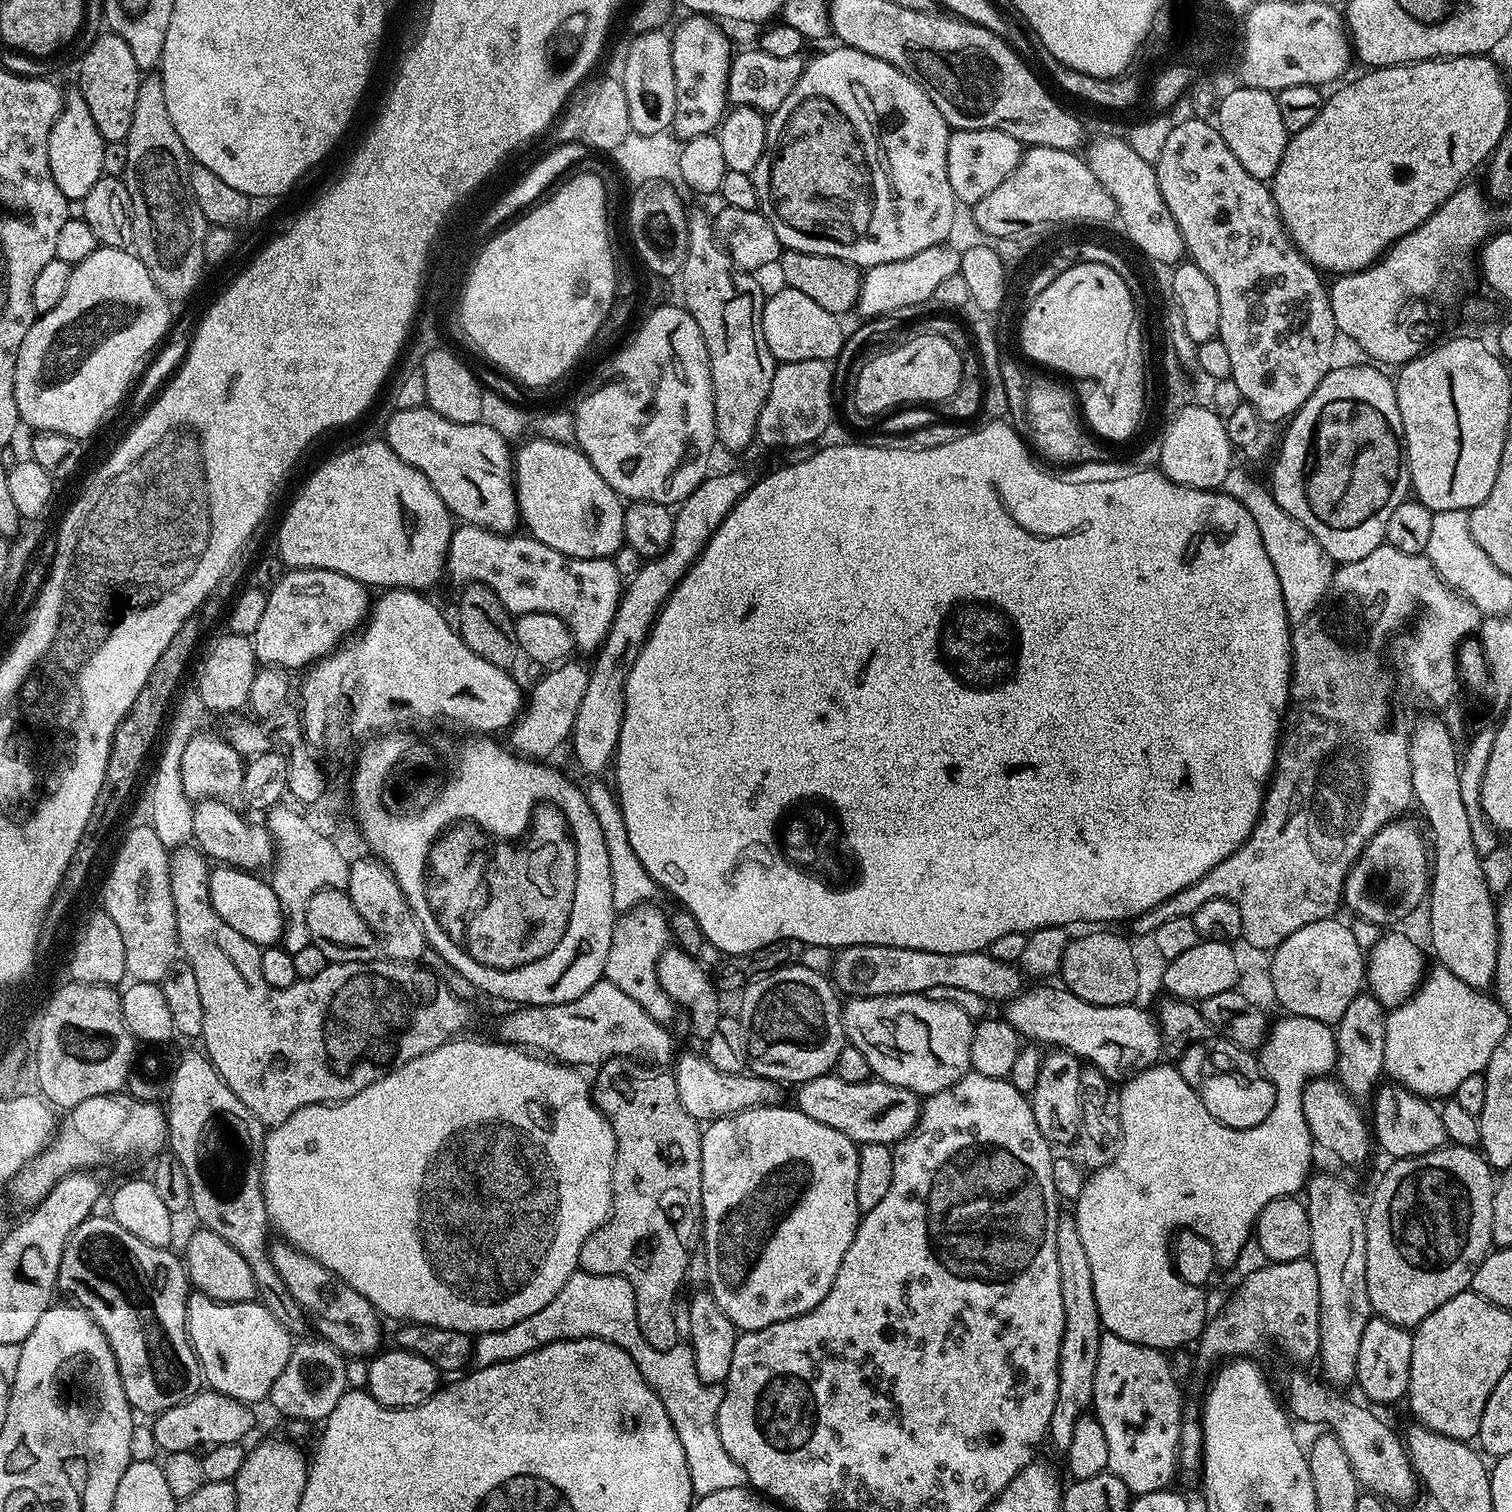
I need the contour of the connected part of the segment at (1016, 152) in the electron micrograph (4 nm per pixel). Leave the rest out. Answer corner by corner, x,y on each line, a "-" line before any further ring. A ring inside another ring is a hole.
969,128
955,129
948,137
946,146
946,175
950,178
950,190
954,190
957,201
961,205
974,206
990,190
1002,186
1006,178
1020,164
1026,148
1010,134
993,128
970,130

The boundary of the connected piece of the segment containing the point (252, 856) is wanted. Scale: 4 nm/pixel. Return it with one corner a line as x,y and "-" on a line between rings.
215,798
204,800
201,804
197,803
193,807
192,840
194,841
195,847
199,848
208,857
209,861
219,862
224,866
243,868
245,872
253,874
259,873
261,871
259,868
265,868
265,870
271,869
278,856
276,841
273,840
263,823
251,824
242,813
235,812
232,807
233,805
231,803

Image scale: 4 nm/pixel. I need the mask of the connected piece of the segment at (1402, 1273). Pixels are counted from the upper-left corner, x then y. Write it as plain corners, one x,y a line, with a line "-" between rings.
1451,1142
1430,1154
1389,1164
1372,1192
1372,1201
1366,1204
1366,1290
1370,1290
1370,1306
1379,1319
1412,1330
1438,1306
1471,1289
1474,1270
1493,1247
1490,1218
1494,1169
1476,1148

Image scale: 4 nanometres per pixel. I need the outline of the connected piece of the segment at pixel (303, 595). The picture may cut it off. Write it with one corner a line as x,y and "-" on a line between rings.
294,568
285,571
284,577
275,586
267,589
266,610
262,614
262,619
258,621
255,636
251,637
252,645
256,648
257,661
264,666
304,670
324,656
330,655
367,621
370,611
368,592
369,589
365,585
334,570

